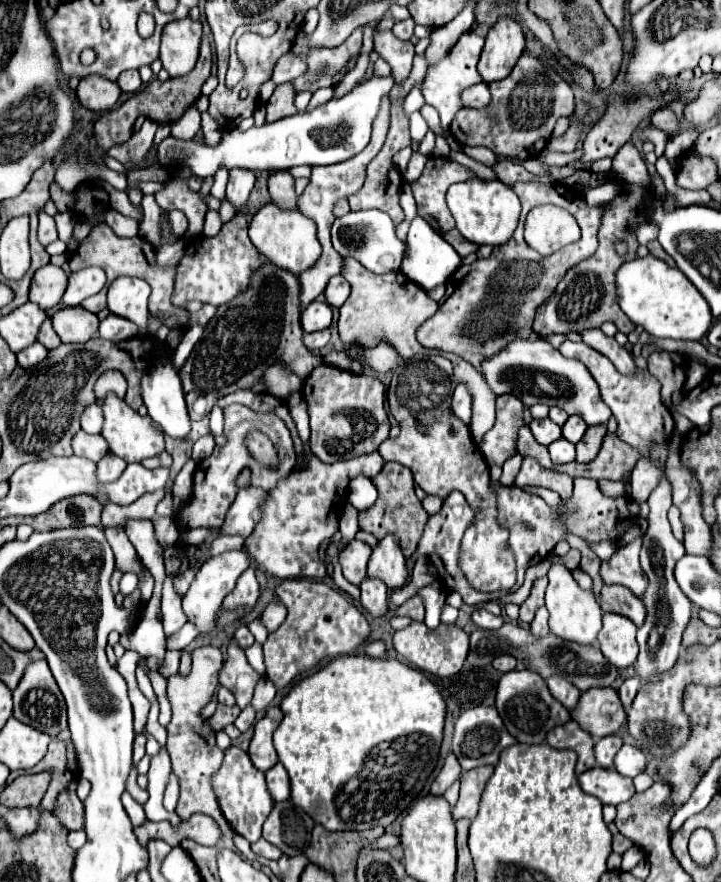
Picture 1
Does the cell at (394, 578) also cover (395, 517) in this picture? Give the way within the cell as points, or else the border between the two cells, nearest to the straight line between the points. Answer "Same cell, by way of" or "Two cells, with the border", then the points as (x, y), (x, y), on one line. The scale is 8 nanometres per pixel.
Two cells, with the border (379, 540), (384, 539), (388, 534), (396, 535), (399, 538), (403, 553), (407, 558)

